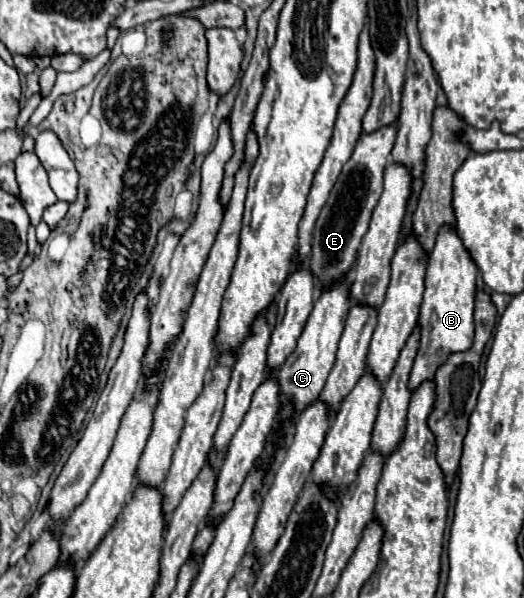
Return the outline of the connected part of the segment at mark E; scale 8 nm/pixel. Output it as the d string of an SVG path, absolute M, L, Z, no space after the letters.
M398 121L394 125L378 127L372 133L362 133L352 157L342 167L342 173L316 221L314 237L312 237L312 253L310 253L310 271L318 279L320 285L326 285L330 279L340 277L350 271L358 245L368 231L370 215L382 195L382 175L390 157L390 151L396 141Z

